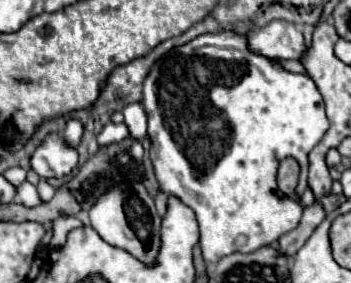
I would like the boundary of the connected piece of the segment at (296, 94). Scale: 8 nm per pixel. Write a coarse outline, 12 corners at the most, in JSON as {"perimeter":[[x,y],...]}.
{"perimeter":[[220,30],[144,80],[150,160],[208,264],[298,226],[276,170],[330,126],[312,78]]}

